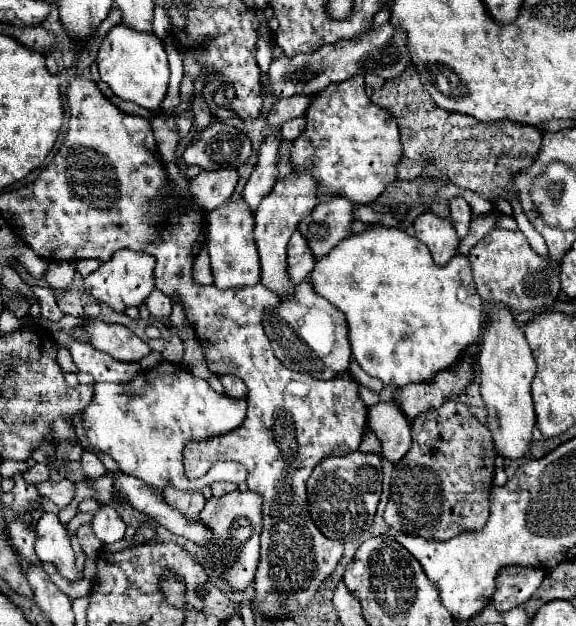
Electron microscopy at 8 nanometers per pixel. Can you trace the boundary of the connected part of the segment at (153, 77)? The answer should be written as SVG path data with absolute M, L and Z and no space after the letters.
M118 23L104 37L96 53L96 63L98 63L100 79L108 83L118 97L152 111L160 109L160 103L168 89L170 69L168 69L164 45L154 33L140 33L124 23Z

